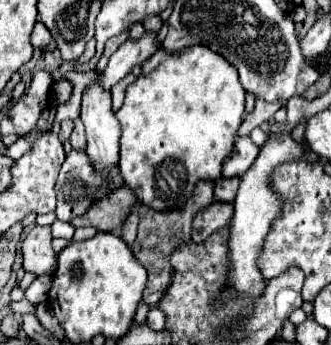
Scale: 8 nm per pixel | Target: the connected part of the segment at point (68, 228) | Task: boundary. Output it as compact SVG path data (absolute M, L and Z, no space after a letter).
M55 221L53 225L51 225L51 229L53 229L53 237L63 237L63 239L67 239L67 243L71 243L71 239L73 239L73 225L71 223L63 223L63 221Z

